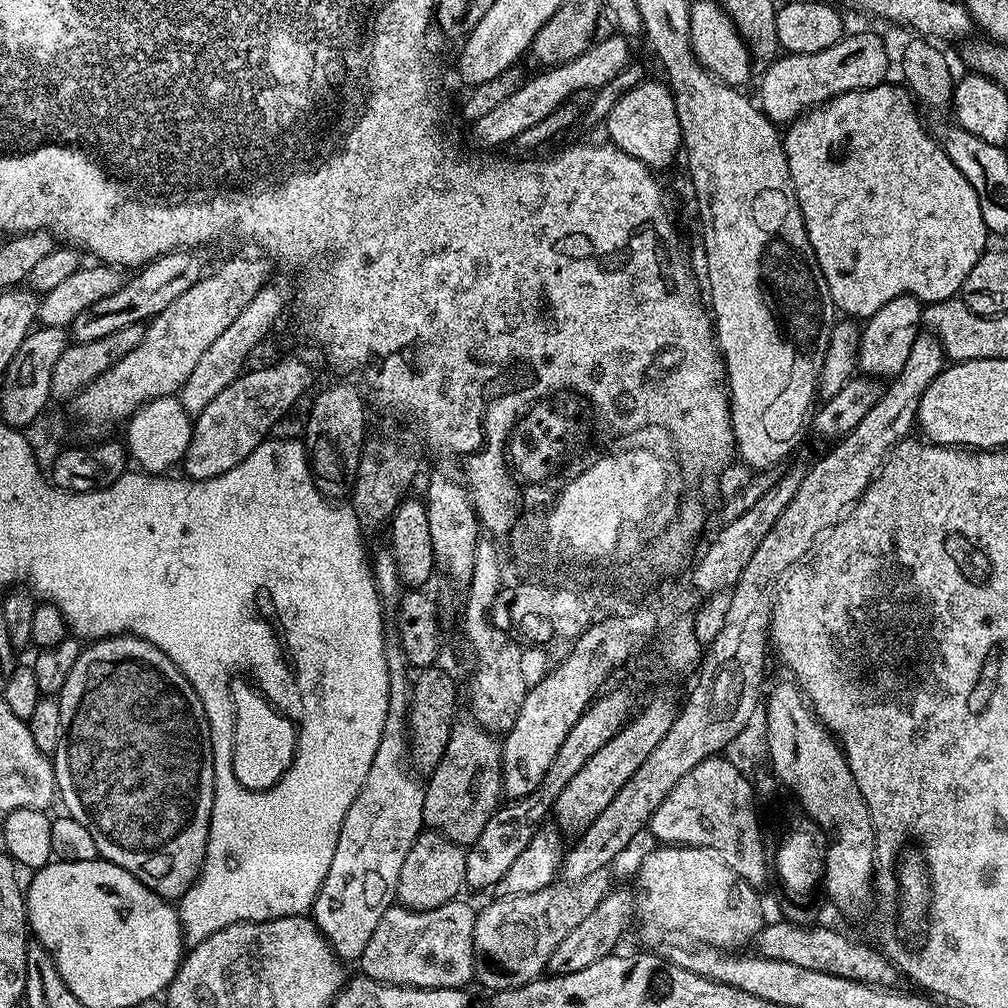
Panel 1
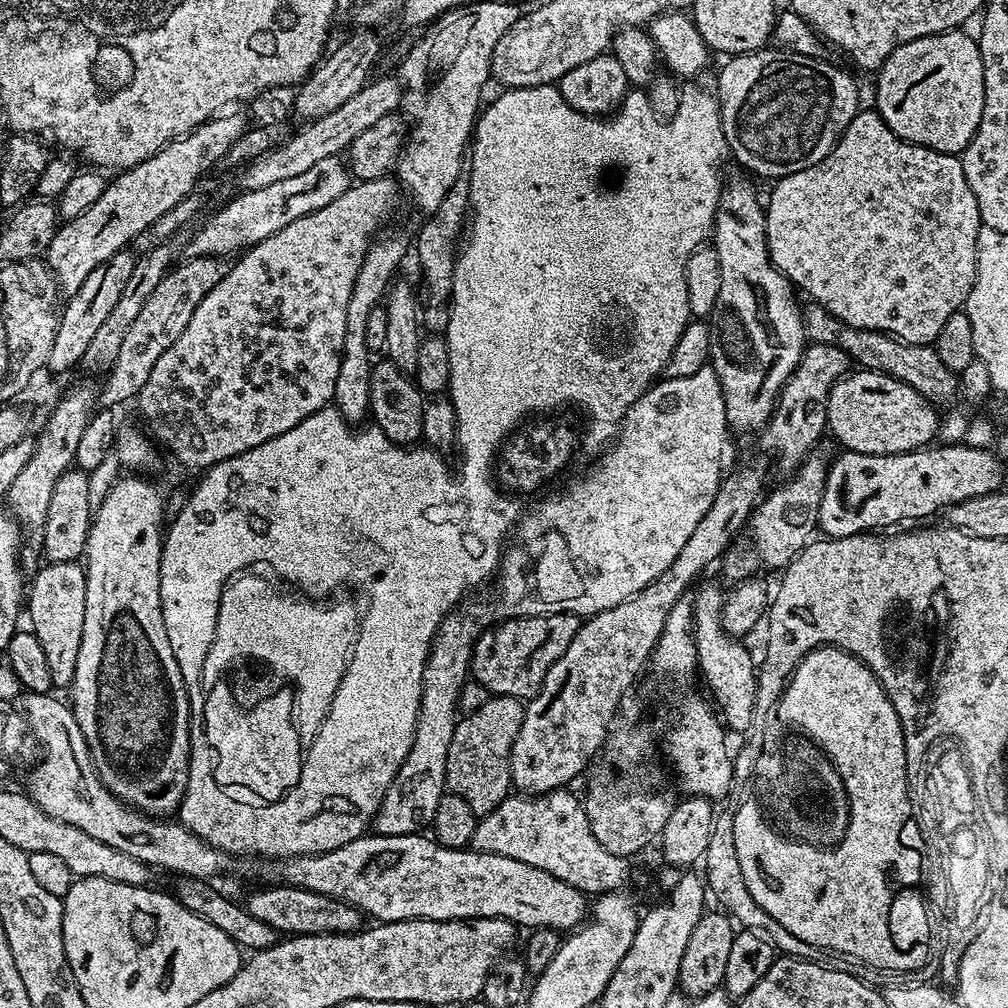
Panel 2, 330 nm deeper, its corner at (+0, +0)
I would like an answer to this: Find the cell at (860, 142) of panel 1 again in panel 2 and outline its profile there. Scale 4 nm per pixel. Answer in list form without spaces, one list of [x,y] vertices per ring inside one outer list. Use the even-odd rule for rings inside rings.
[[[875,110],[857,111],[856,117],[853,118],[846,130],[836,141],[826,154],[826,158],[822,158],[822,162],[818,162],[814,166],[806,166],[806,170],[798,170],[789,176],[781,176],[775,181],[776,184],[772,188],[772,193],[769,194],[768,200],[766,196],[766,211],[764,213],[764,237],[768,243],[768,257],[772,259],[772,267],[779,270],[788,280],[791,280],[797,289],[800,288],[804,292],[809,292],[811,299],[817,304],[826,309],[830,314],[834,314],[842,321],[843,324],[848,324],[852,328],[865,328],[871,332],[886,332],[889,336],[895,336],[898,340],[904,340],[907,344],[932,344],[935,341],[936,335],[942,330],[942,326],[946,325],[946,320],[955,312],[961,311],[964,307],[965,300],[968,299],[970,290],[976,281],[976,243],[978,242],[978,234],[981,230],[980,211],[978,210],[978,198],[974,198],[974,190],[970,190],[970,182],[966,182],[966,174],[964,173],[964,161],[959,155],[950,152],[935,152],[932,148],[924,148],[921,144],[912,144],[909,140],[899,140],[890,130],[890,126],[886,126],[886,122]]]

